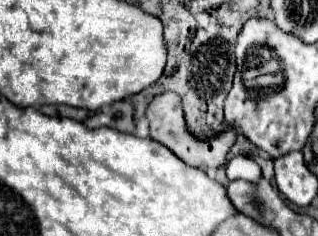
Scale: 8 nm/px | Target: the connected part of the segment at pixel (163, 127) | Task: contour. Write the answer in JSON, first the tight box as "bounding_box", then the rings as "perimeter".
{"bounding_box":[146,91,236,167],"perimeter":[[[172,91],[160,93],[152,99],[152,103],[146,109],[146,117],[150,121],[150,137],[154,141],[164,143],[170,151],[174,151],[182,161],[186,161],[192,167],[220,167],[226,159],[228,149],[234,145],[236,141],[236,131],[234,129],[226,129],[224,133],[220,133],[218,137],[210,139],[210,141],[198,141],[194,139],[184,125],[184,117],[182,117],[182,107],[180,107],[180,97]]]}

